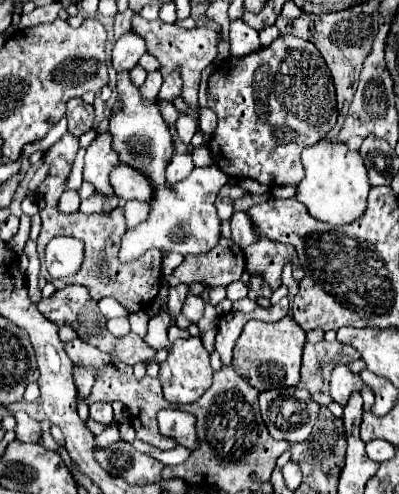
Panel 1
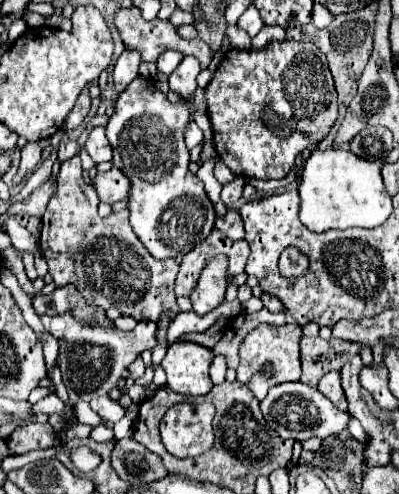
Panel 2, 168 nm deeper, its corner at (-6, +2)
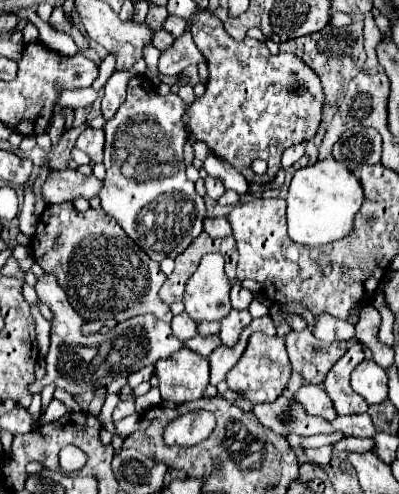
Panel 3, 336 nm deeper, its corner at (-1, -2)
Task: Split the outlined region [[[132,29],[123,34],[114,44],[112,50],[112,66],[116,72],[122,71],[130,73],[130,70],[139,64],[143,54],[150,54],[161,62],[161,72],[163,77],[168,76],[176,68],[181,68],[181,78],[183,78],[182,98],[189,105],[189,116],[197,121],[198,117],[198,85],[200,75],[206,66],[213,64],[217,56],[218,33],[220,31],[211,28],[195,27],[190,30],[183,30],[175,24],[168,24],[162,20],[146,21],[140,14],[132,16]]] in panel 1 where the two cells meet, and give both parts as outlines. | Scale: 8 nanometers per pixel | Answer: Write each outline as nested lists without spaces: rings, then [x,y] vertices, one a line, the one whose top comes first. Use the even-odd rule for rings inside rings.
[[[140,14],[132,16],[131,32],[138,34],[146,43],[146,53],[154,56],[161,62],[161,72],[163,77],[168,76],[176,68],[181,68],[181,78],[183,78],[182,98],[189,105],[189,116],[197,121],[198,117],[198,85],[200,75],[206,66],[213,64],[217,56],[218,33],[220,31],[211,28],[195,27],[190,30],[183,30],[175,24],[168,24],[162,20],[146,21]]]
[[[130,31],[117,39],[113,49],[111,62],[114,70],[130,73],[139,64],[140,57],[146,54],[146,43],[141,36]]]

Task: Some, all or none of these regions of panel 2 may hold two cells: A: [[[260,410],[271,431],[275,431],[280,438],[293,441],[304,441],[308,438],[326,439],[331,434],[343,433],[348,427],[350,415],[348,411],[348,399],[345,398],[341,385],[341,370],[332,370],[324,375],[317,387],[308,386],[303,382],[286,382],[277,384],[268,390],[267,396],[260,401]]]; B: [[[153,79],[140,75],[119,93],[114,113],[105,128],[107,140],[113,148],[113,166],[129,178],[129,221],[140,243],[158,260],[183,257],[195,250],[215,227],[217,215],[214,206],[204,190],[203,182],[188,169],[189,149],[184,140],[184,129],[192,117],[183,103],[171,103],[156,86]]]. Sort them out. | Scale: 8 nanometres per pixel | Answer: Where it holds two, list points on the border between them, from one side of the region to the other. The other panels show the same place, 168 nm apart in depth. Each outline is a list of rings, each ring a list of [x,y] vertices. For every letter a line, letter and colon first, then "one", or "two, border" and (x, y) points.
A: two, border (316, 389), (340, 410), (346, 411)
B: one

